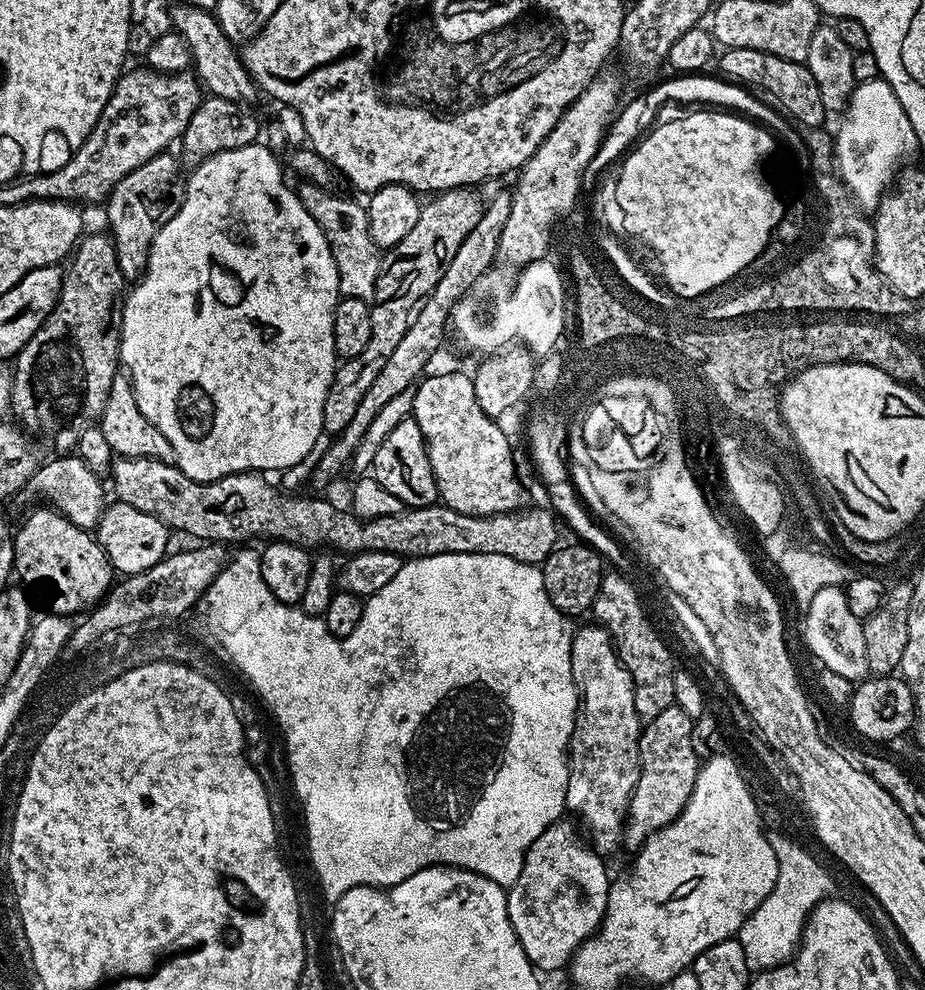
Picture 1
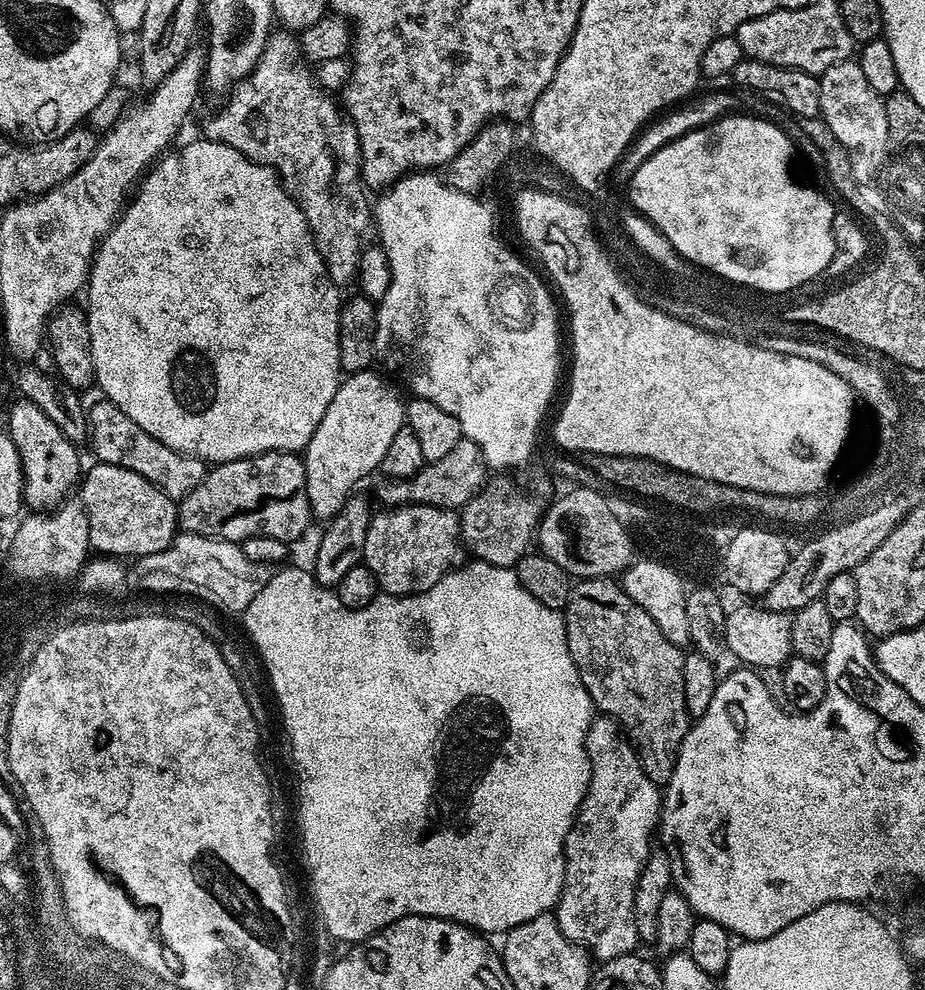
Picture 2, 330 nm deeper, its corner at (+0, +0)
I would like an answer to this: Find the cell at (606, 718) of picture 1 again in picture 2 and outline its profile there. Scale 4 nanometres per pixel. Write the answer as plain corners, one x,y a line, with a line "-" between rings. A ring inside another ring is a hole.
603,714
597,715
595,719
593,719
592,725
588,727
584,745
586,746
586,754
590,758
592,773
590,774
588,793
584,795
584,800
580,803
576,821
572,823
572,829
566,834
566,842
564,843
564,885
562,886
560,901
556,903
554,909
554,915
556,925
560,927
562,934
567,940
573,940
575,944
579,944
581,948
587,951
593,961
603,962
613,960
619,956
627,956
637,951
636,944
638,945
640,935
636,929
636,919
634,918
634,890
638,886
638,878
642,874
642,866
648,861
650,855
648,839
650,839
651,836
653,839
654,829
658,824
662,792
657,784
650,782
650,778
646,778
646,774
640,765
640,757
636,755
635,748
622,739
622,729
612,717

